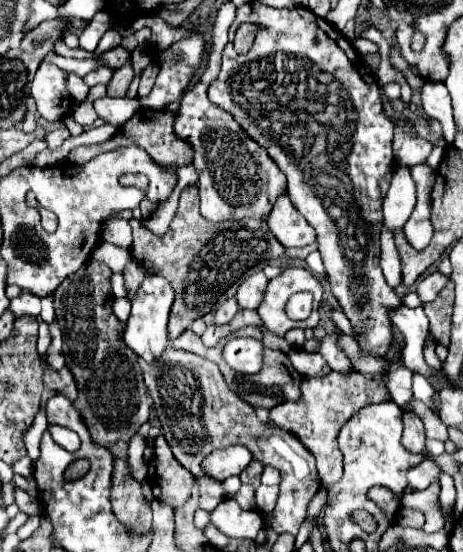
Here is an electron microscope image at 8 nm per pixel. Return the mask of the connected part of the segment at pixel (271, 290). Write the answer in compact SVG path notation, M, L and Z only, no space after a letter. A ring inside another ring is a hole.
M287 267L279 277L269 281L265 299L259 305L257 313L259 313L259 317L263 319L263 323L267 325L269 331L283 337L293 327L307 329L307 327L316 327L319 324L319 308L322 303L322 295L323 287L311 275L311 271L307 271L303 267ZM297 291L311 291L313 297L315 297L313 315L305 321L293 321L285 313L287 299Z

